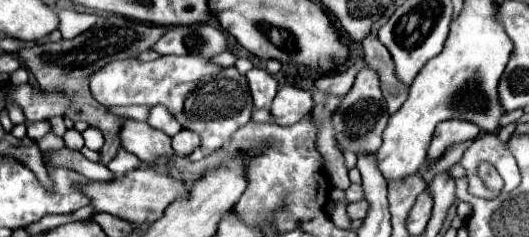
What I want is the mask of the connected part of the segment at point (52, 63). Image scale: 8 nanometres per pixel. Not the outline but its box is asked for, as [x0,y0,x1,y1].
[19,16,165,164]

